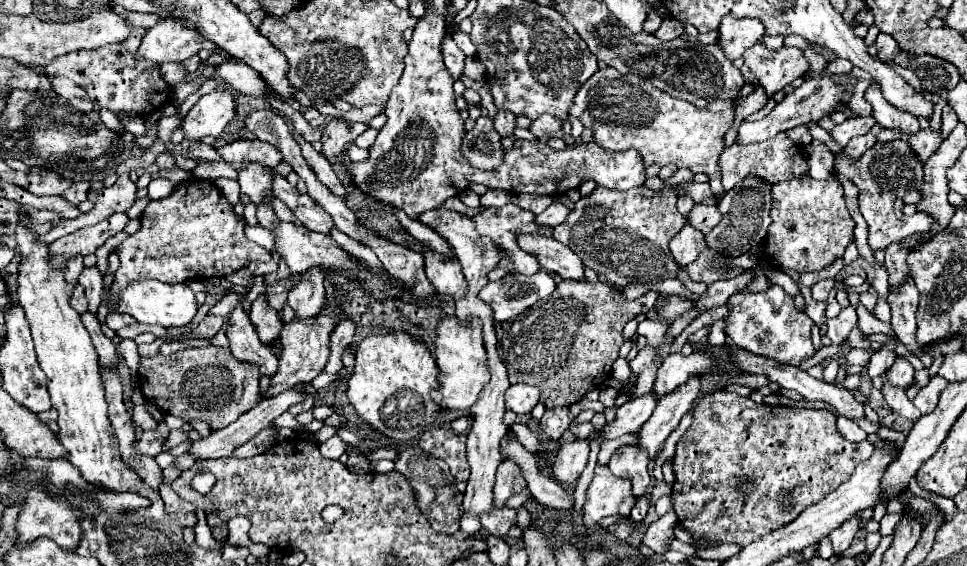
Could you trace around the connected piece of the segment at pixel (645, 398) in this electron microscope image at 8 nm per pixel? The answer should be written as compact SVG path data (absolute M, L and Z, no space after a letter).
M652 391L646 395L634 397L632 401L626 401L624 405L618 407L616 421L606 423L602 429L596 429L594 435L590 435L590 439L596 435L602 435L606 439L616 439L626 433L636 433L640 429L640 425L644 425L644 421L648 421L648 417L656 409L656 401L658 401L658 397Z

